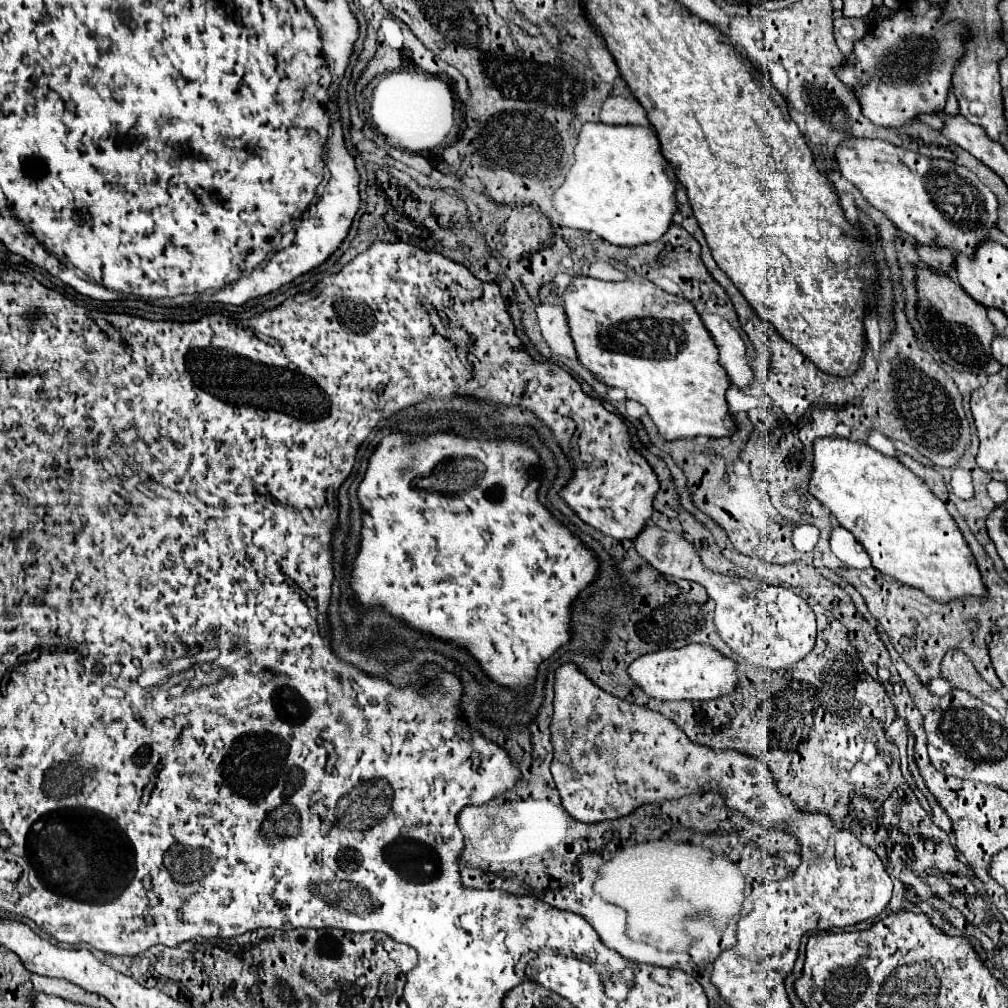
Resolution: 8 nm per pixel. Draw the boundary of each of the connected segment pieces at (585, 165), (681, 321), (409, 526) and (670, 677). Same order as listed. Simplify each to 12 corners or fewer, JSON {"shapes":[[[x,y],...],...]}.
{"shapes":[[[583,123],[553,193],[565,227],[619,247],[677,211],[657,137]],[[573,277],[583,367],[663,441],[735,431],[695,307],[653,283]],[[383,437],[351,587],[527,691],[591,551],[521,441]],[[691,645],[637,657],[631,681],[657,701],[709,701],[735,663]]]}

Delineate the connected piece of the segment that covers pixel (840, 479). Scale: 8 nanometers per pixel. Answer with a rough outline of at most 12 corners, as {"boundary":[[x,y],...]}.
{"boundary":[[813,441],[809,493],[877,571],[985,595],[945,503],[873,447]]}

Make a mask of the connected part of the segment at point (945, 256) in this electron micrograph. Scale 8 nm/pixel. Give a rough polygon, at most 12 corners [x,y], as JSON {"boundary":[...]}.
{"boundary":[[919,245],[919,259],[933,271],[949,273],[953,251],[941,245]]}

